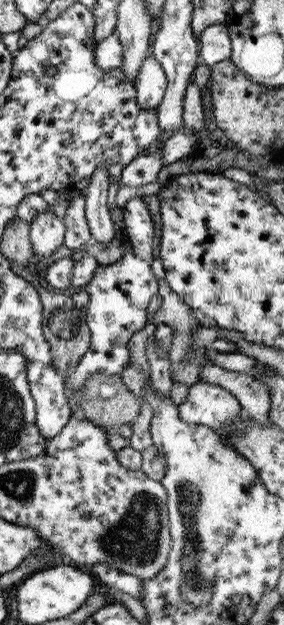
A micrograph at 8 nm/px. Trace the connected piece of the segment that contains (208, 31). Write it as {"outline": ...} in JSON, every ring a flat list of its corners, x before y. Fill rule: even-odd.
{"outline":[[224,23,208,26,200,33,200,62,212,66,231,56,231,38]]}

